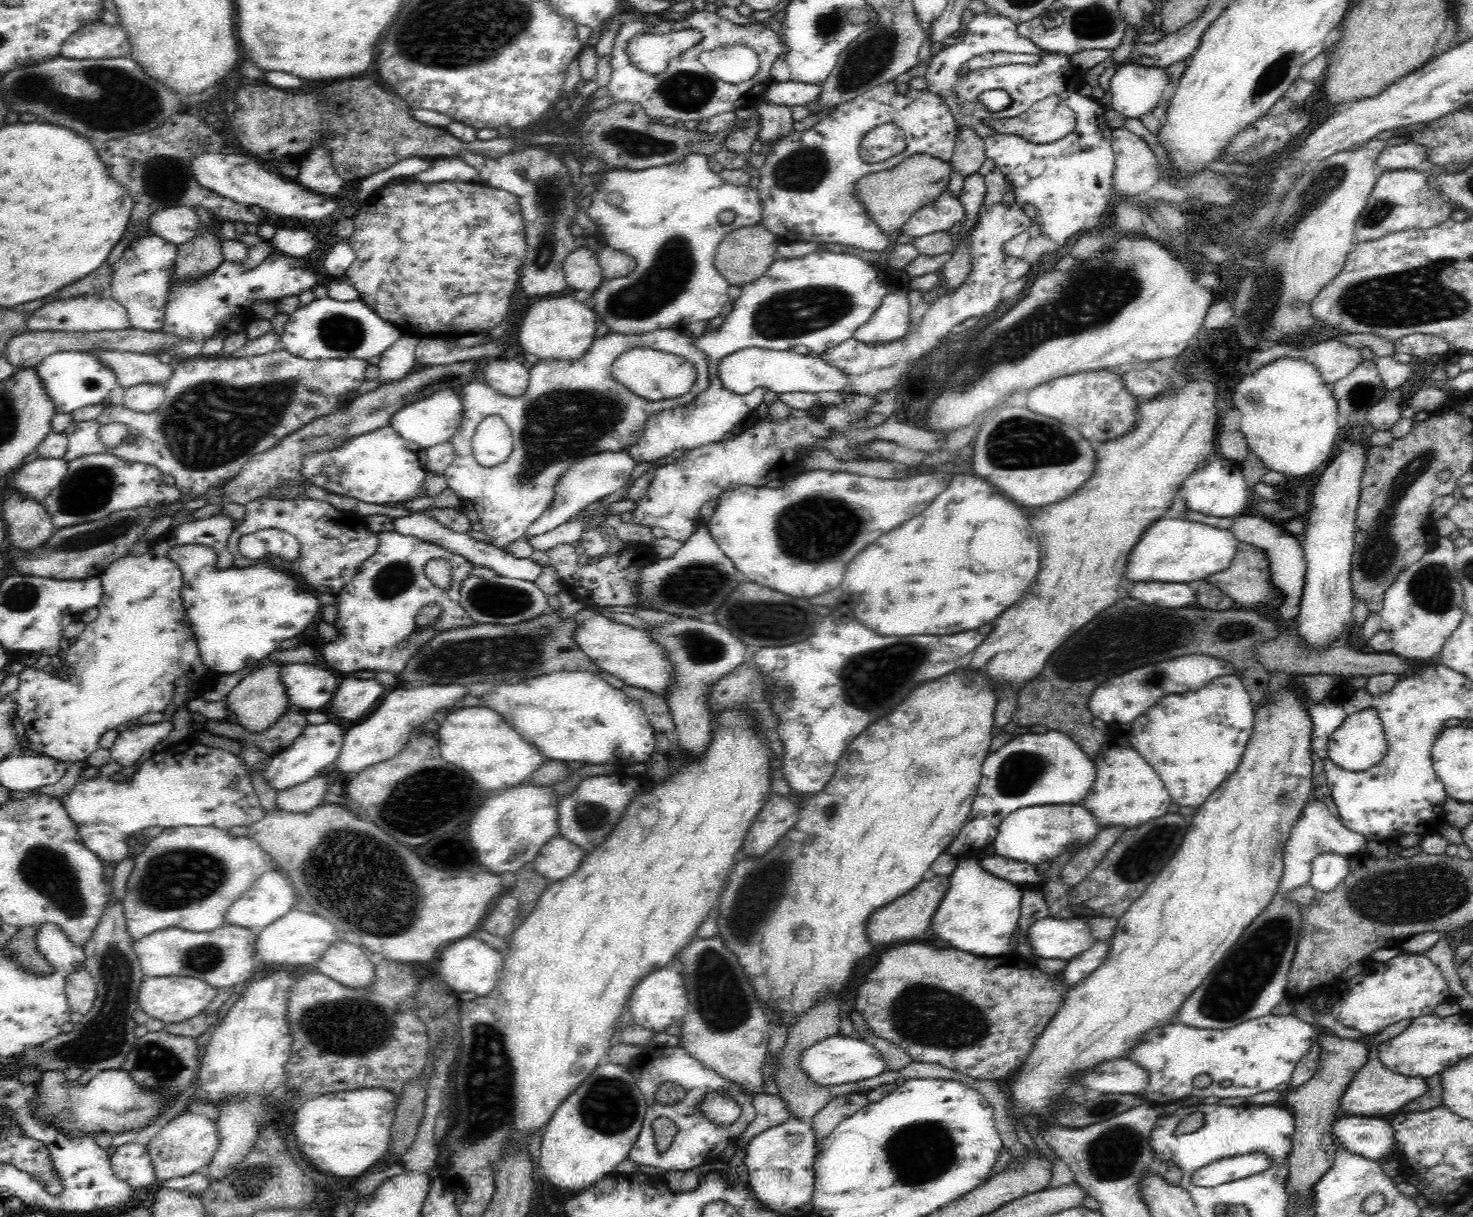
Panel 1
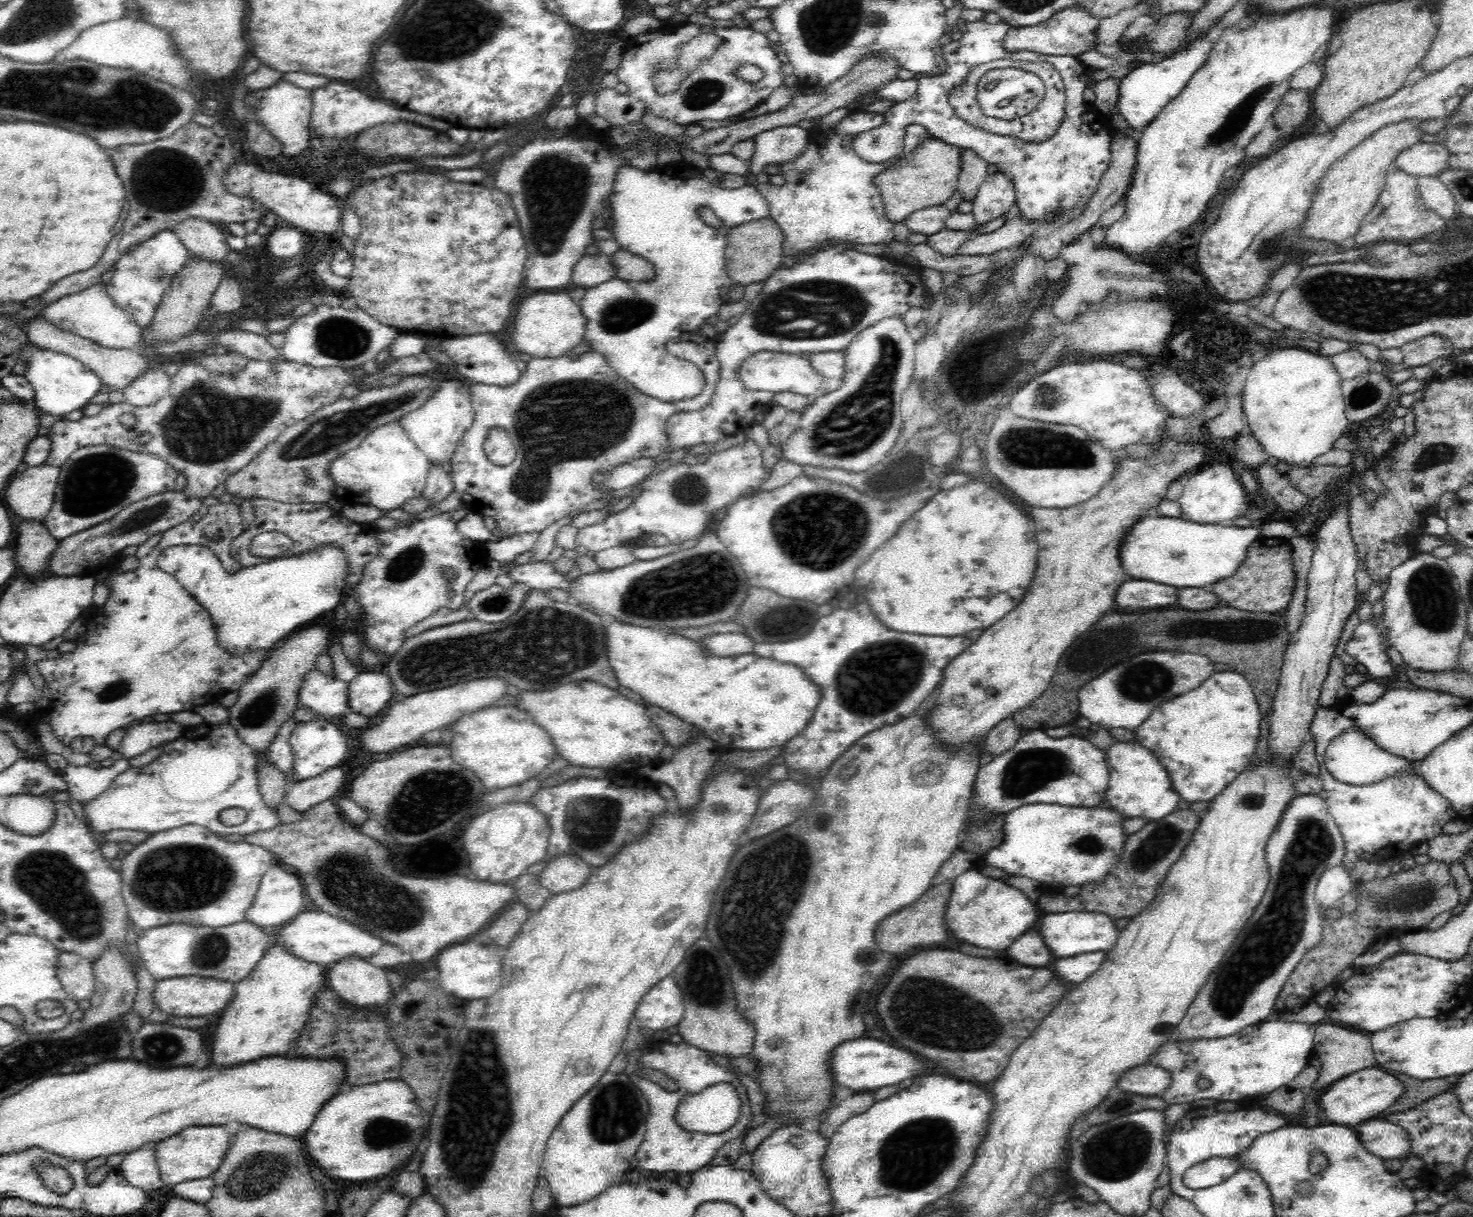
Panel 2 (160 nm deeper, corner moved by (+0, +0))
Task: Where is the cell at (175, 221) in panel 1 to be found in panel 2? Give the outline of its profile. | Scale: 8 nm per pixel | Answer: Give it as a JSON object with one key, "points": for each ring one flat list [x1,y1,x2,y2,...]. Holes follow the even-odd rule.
{"points":[[183,220,177,222,172,229,187,251,199,259,223,264,232,251,228,245,227,234,206,220]]}

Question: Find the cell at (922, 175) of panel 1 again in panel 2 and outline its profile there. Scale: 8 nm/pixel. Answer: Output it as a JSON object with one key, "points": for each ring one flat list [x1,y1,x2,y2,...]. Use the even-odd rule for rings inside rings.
{"points":[[929,136,907,157,900,158,895,165,878,174,873,183,881,192,888,220,902,222,921,208,943,205,951,198,958,191,962,150,959,146]]}

